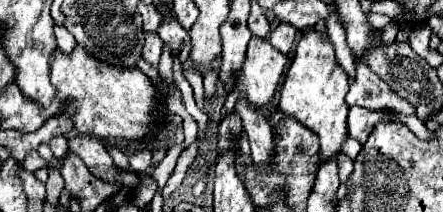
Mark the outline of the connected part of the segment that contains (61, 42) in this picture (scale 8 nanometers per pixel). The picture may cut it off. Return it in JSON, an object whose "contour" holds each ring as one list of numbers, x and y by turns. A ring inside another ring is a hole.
{"contour":[[54,25,54,35,58,48,64,53,71,53,76,45,73,35,64,27]]}

